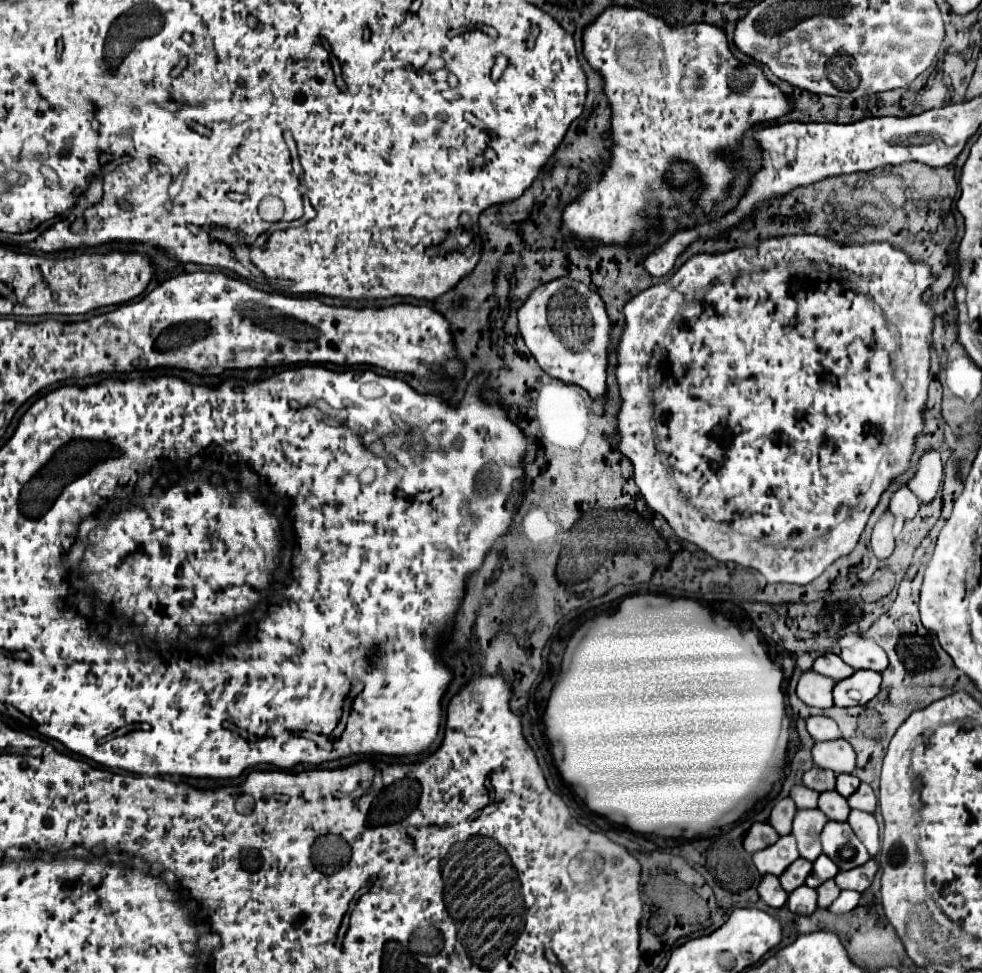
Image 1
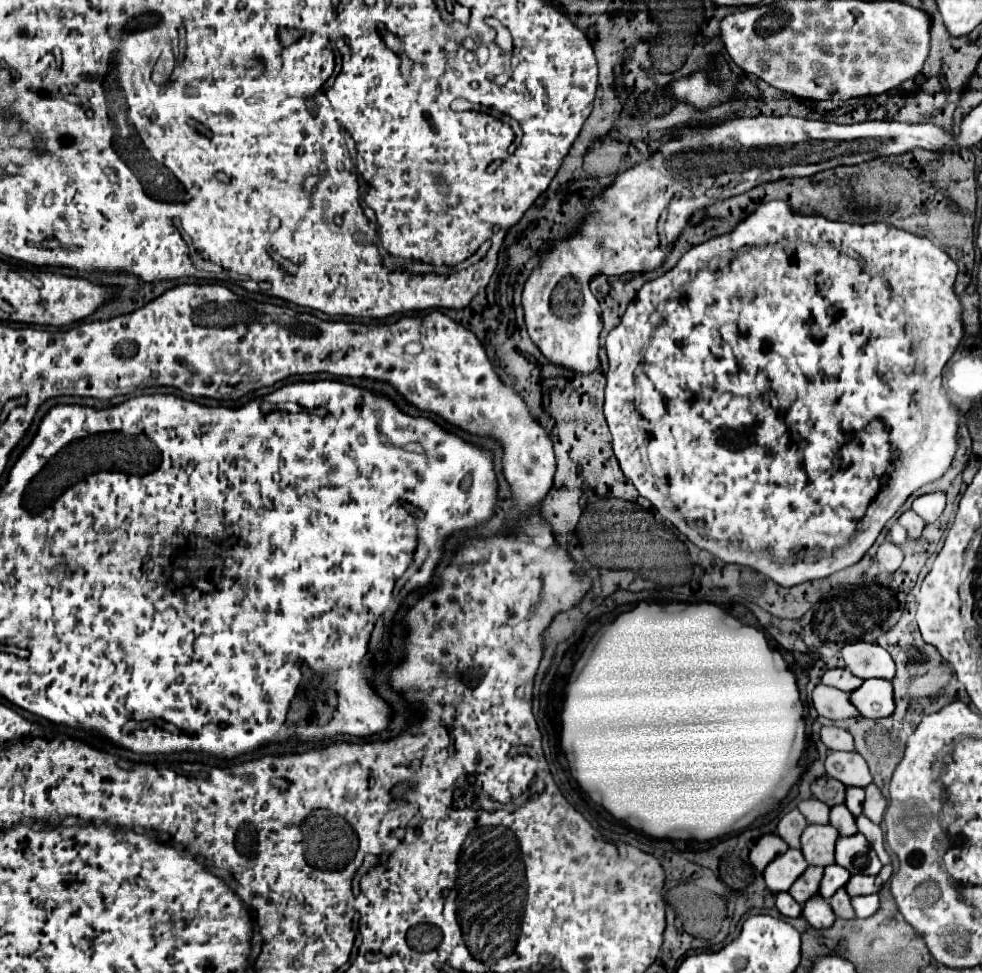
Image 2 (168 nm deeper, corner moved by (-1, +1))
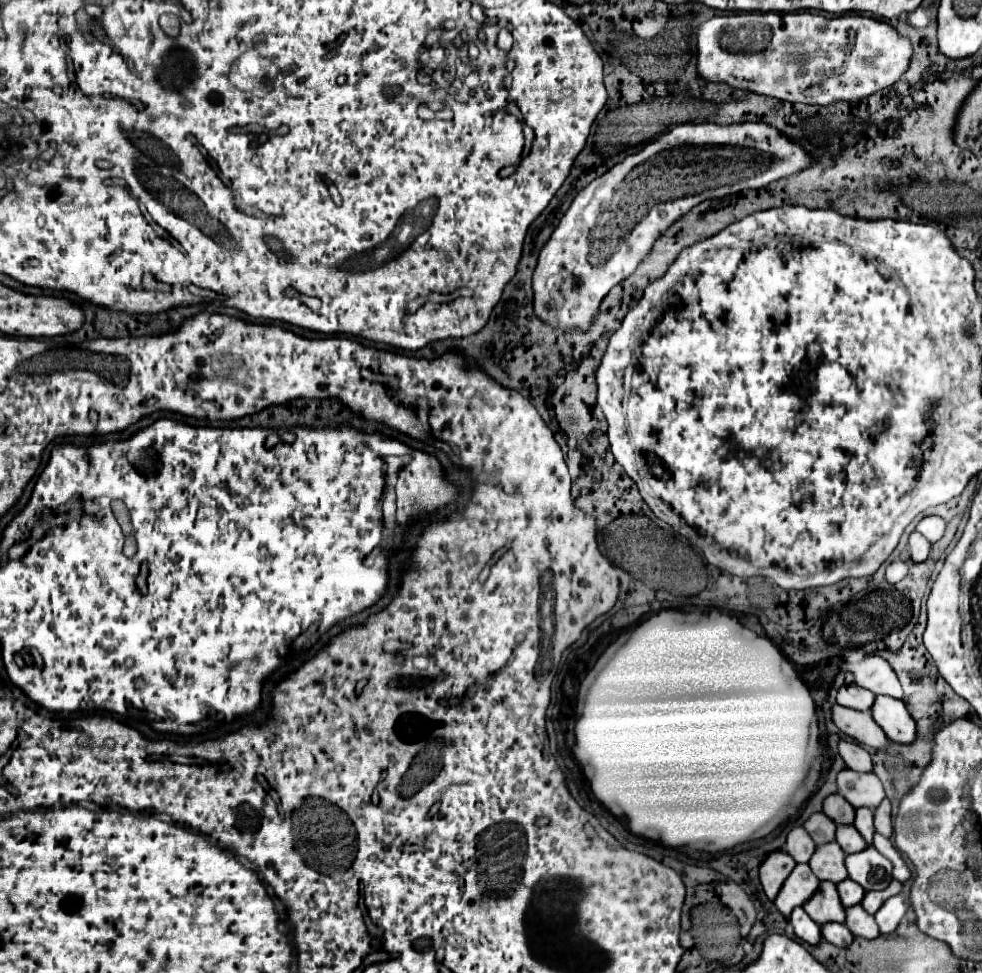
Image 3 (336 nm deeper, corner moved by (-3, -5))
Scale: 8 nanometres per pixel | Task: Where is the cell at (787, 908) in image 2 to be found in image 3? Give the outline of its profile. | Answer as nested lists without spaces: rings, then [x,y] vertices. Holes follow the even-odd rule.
[[[795,908],[793,914],[791,914],[791,918],[789,918],[789,922],[793,924],[795,934],[797,934],[803,942],[807,942],[809,946],[817,946],[817,944],[823,940],[823,936],[821,936],[821,926],[815,924],[815,922],[807,916],[807,912],[805,912],[803,908]]]

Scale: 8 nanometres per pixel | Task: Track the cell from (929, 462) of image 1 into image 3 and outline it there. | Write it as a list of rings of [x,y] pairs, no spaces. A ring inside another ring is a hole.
[[[927,516],[927,518],[923,518],[923,520],[919,522],[917,532],[921,532],[921,534],[933,544],[933,542],[941,540],[941,536],[943,536],[943,532],[945,532],[945,522],[943,522],[943,518],[939,518],[939,516]]]

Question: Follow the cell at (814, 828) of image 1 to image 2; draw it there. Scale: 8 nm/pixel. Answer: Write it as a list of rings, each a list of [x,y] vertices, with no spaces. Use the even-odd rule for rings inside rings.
[[[807,824],[805,832],[801,834],[801,852],[805,860],[813,866],[833,864],[837,836],[839,834],[831,824]]]

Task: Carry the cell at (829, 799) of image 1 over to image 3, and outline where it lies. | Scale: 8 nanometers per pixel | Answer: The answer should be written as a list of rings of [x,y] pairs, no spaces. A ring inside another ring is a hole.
[[[837,826],[837,842],[845,854],[855,854],[867,848],[865,840],[855,830],[855,826]]]

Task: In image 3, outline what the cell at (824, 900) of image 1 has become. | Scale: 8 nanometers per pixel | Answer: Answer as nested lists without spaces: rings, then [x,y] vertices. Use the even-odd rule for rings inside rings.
[[[851,906],[851,908],[847,908],[845,926],[847,926],[855,936],[861,936],[861,938],[867,938],[867,940],[873,940],[873,938],[881,936],[875,918],[873,918],[871,914],[867,914],[867,912],[863,910],[863,906]]]

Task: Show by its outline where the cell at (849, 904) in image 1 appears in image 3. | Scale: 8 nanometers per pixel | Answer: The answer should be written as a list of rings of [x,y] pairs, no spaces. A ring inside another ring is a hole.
[[[893,896],[893,898],[889,898],[889,900],[881,906],[881,910],[875,914],[875,920],[877,920],[881,932],[883,932],[883,934],[893,934],[893,932],[897,930],[899,922],[903,920],[903,916],[905,916],[907,910],[909,910],[909,902],[907,902],[903,896]]]

